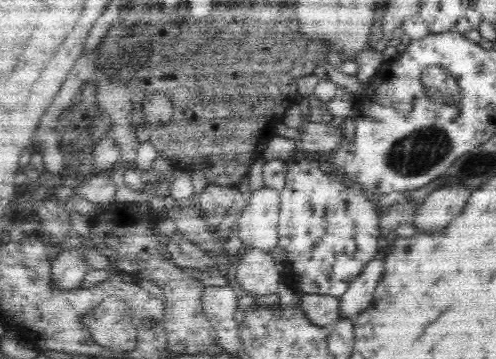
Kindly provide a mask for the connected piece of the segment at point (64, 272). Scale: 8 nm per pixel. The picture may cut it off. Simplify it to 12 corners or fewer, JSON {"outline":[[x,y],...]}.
{"outline":[[81,249],[60,251],[51,285],[80,287],[90,269]]}

